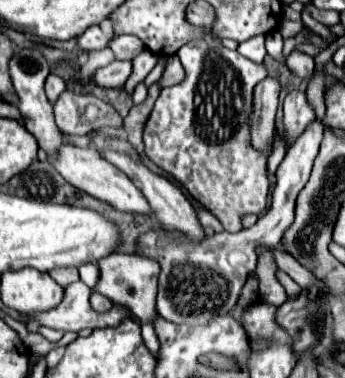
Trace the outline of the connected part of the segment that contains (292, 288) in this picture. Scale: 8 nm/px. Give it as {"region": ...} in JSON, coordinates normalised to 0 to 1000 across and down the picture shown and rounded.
{"region":[[[803,714],[800,733],[829,767],[835,791],[852,788],[852,783],[864,783],[864,778],[872,772],[872,759],[858,751],[826,720]]]}

